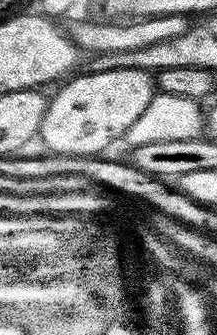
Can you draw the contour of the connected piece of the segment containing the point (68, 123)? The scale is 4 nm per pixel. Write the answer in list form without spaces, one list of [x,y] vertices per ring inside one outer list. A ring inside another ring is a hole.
[[[109,70],[108,72],[85,72],[79,78],[71,77],[63,81],[58,87],[58,95],[51,97],[46,103],[46,115],[42,121],[40,131],[43,143],[47,145],[50,152],[56,154],[71,155],[93,155],[98,156],[103,153],[105,146],[110,146],[114,141],[121,139],[126,130],[132,128],[132,124],[140,119],[140,114],[148,106],[151,95],[146,94],[146,89],[151,89],[152,82],[149,77],[140,77],[136,70]]]

